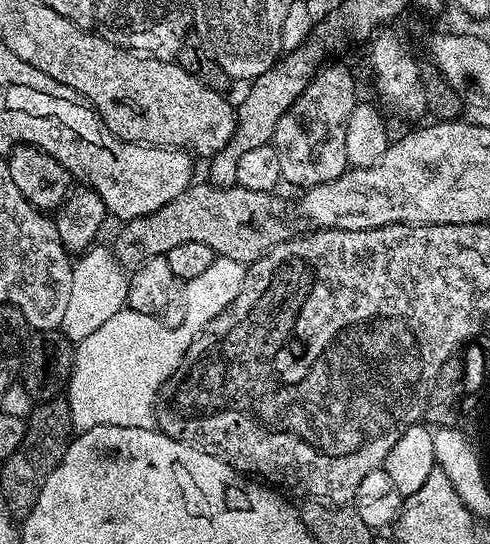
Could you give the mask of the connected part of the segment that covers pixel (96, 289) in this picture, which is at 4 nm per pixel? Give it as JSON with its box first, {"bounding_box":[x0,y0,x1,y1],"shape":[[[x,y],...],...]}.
{"bounding_box":[60,244,129,342],"shape":[[[100,244],[93,245],[83,251],[72,267],[71,286],[64,311],[64,318],[60,324],[60,330],[65,333],[72,342],[83,340],[98,330],[104,322],[112,318],[112,315],[123,311],[127,305],[127,290],[129,277],[113,251],[109,247]]]}

